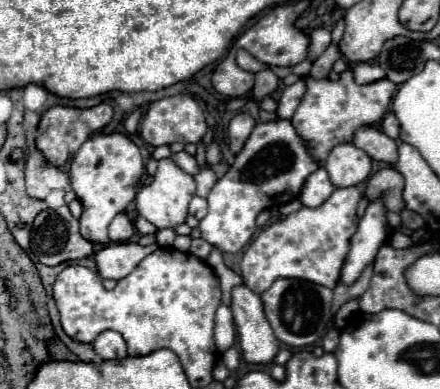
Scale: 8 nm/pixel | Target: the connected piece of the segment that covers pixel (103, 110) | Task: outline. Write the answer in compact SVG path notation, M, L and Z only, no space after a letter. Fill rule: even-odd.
M97 104L87 110L69 108L69 106L51 106L49 110L45 110L41 114L41 122L39 122L39 128L35 134L37 148L47 156L49 164L63 166L87 138L91 138L111 120L111 116L113 116L113 108L109 104Z

